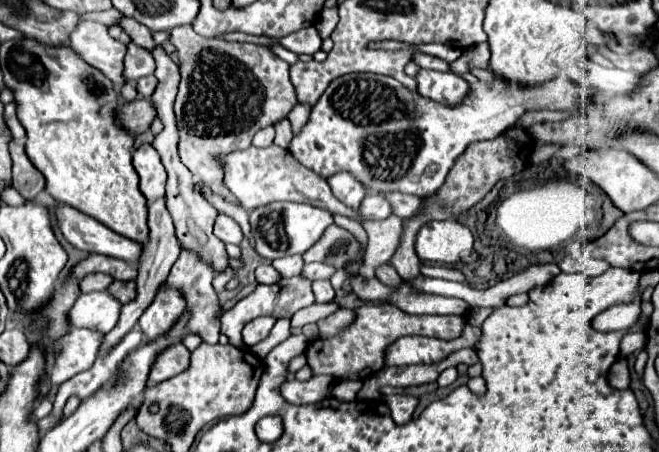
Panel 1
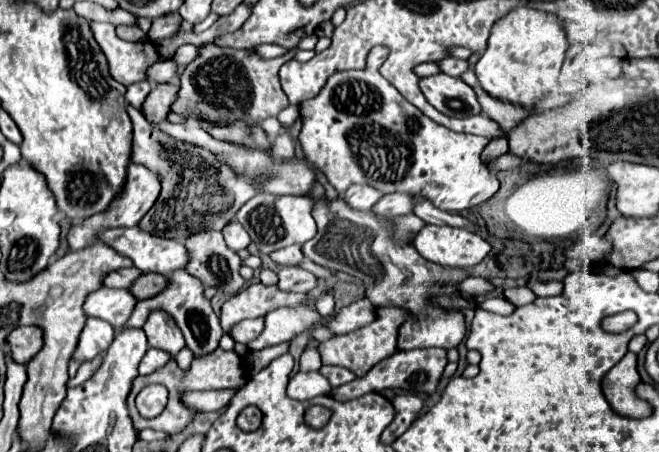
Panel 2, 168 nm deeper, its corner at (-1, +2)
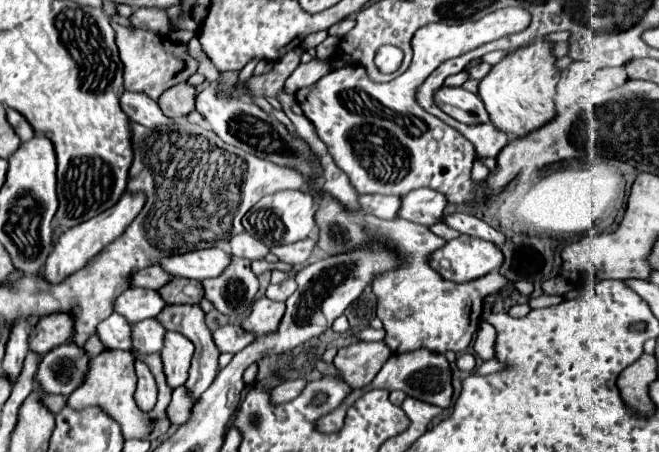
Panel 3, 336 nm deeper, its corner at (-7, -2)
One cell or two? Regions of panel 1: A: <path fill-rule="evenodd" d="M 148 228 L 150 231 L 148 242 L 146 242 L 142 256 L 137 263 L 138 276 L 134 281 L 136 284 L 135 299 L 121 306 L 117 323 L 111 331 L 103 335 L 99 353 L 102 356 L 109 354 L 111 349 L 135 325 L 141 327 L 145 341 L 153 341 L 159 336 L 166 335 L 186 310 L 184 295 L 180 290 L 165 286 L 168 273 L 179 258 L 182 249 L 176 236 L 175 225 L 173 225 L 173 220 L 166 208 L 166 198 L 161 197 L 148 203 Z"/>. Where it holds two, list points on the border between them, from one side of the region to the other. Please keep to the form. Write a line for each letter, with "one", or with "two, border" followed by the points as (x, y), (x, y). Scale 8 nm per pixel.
A: two, border (164, 284), (157, 289), (153, 299), (138, 317), (138, 324)

